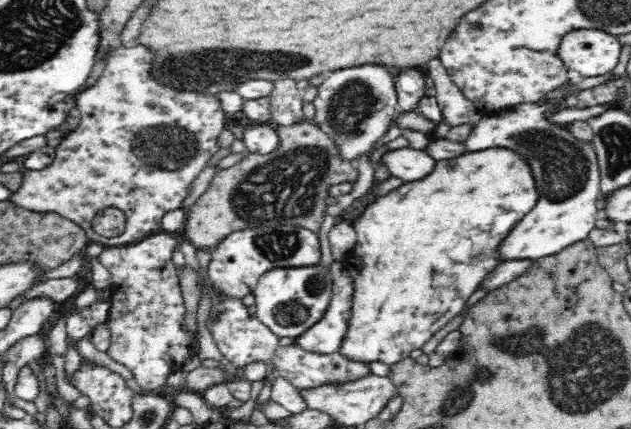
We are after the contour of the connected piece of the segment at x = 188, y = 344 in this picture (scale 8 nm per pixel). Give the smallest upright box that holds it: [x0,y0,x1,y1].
[95,231,196,391]

